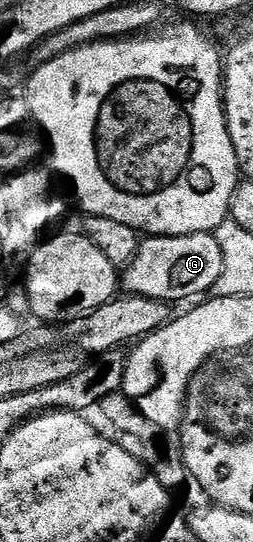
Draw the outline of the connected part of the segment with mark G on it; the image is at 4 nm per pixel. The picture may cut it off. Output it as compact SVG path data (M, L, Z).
M215 233L148 236L137 245L131 262L123 267L122 286L127 293L175 304L195 294L207 295L218 276L222 276L223 263Z

